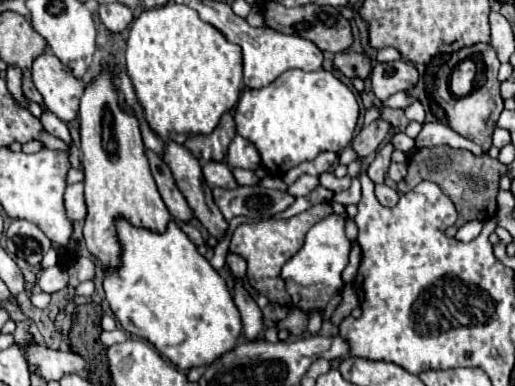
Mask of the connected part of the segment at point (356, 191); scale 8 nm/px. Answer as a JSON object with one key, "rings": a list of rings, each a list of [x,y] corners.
{"rings":[[[357,176],[351,180],[351,186],[349,186],[347,190],[335,194],[335,202],[345,204],[345,206],[349,206],[349,204],[357,204],[359,198],[361,198],[361,184],[359,184],[359,178],[357,178]]]}

